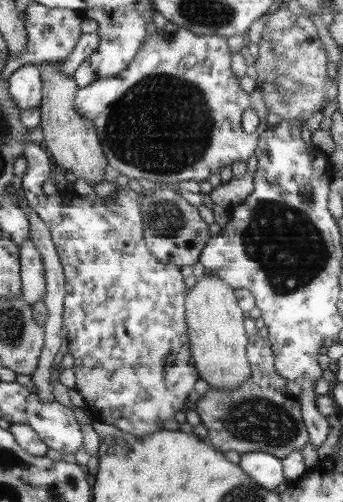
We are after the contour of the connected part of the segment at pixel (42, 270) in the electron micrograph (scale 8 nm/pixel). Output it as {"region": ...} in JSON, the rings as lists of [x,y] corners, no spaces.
{"region":[[[33,239],[22,244],[21,253],[24,282],[23,296],[34,307],[42,299],[46,300],[48,290],[46,262]]]}

